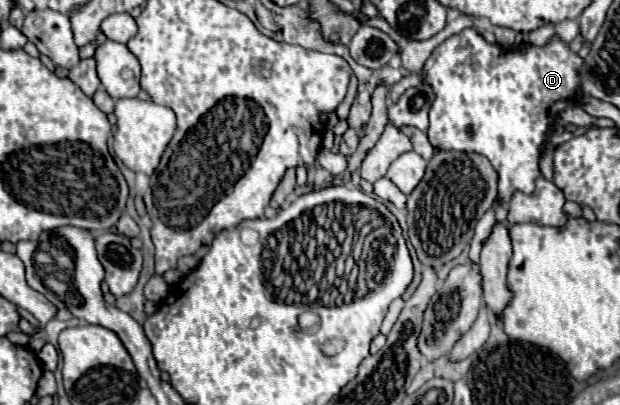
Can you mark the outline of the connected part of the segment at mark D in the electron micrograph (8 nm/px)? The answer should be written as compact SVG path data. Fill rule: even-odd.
M474 28L462 30L454 38L448 38L444 44L440 44L422 68L424 82L436 92L436 100L430 108L428 128L432 146L440 150L478 152L486 156L498 170L498 194L504 204L512 198L514 190L532 194L534 182L540 176L538 160L546 142L546 132L558 114L576 100L578 66L582 66L582 58L570 52L568 44L564 44L558 36L554 36L552 42L544 48L528 44L524 50L518 50L516 46L502 48L498 44L488 44ZM468 126L472 126L472 134L466 132Z

